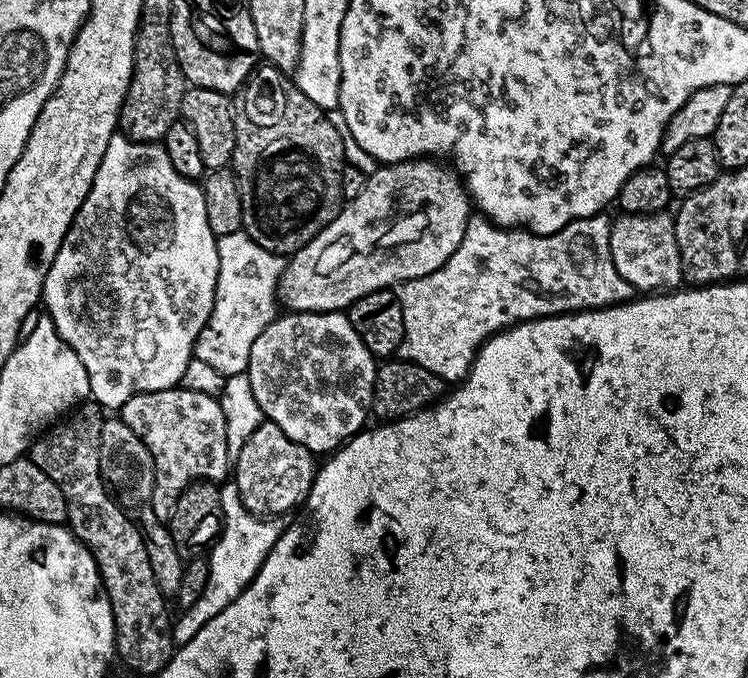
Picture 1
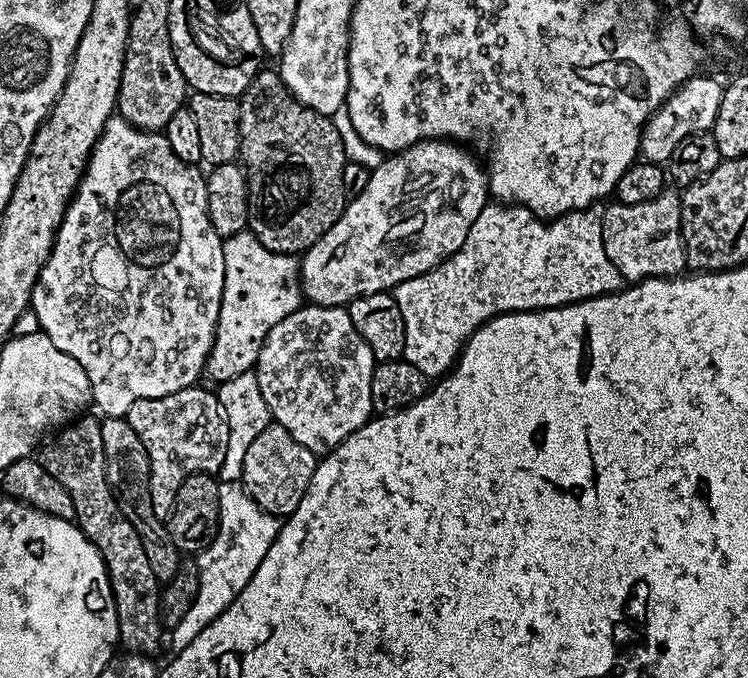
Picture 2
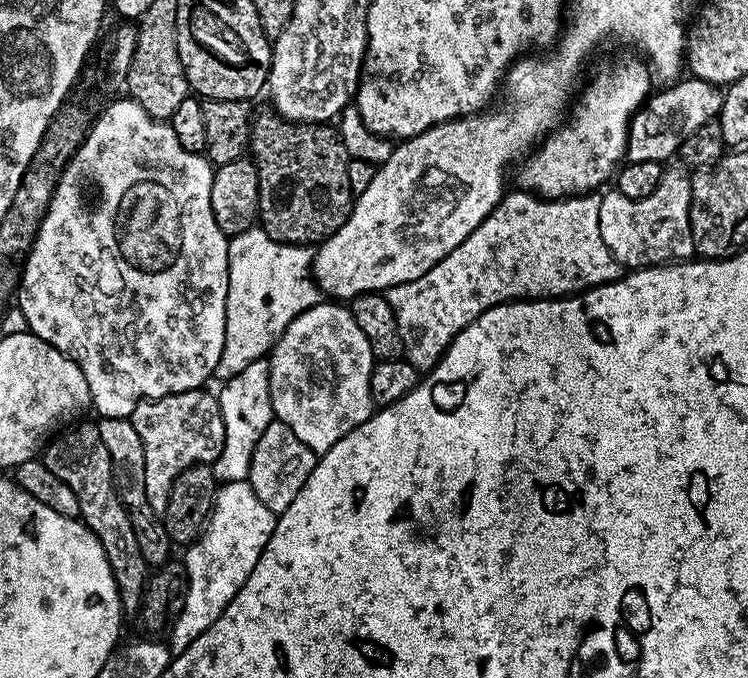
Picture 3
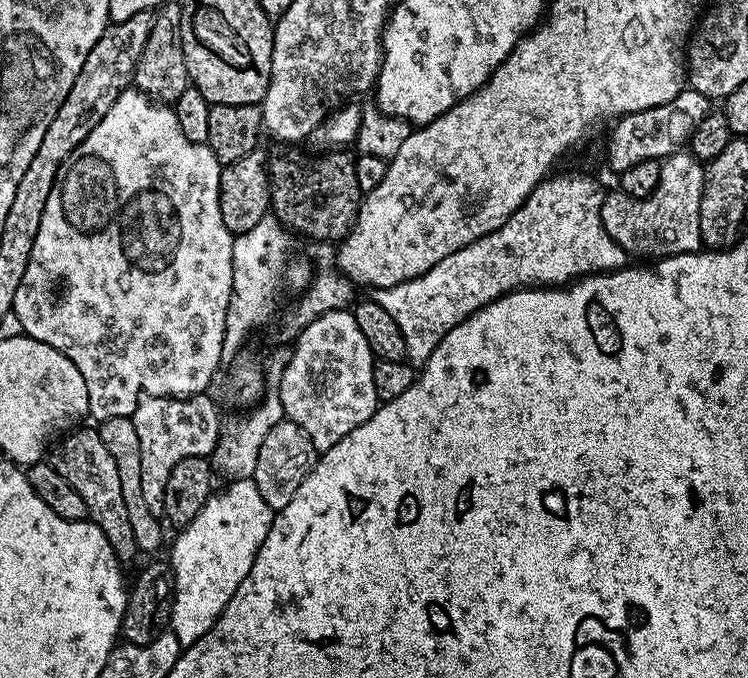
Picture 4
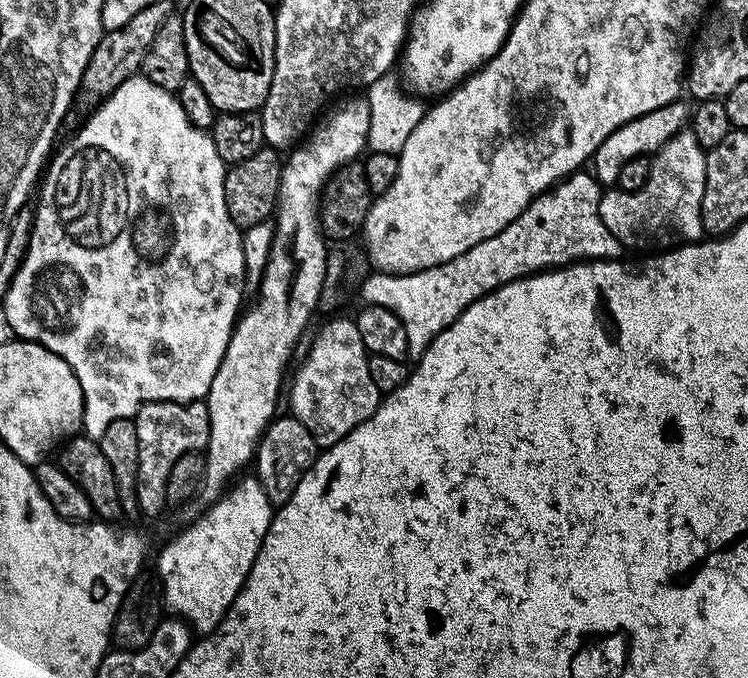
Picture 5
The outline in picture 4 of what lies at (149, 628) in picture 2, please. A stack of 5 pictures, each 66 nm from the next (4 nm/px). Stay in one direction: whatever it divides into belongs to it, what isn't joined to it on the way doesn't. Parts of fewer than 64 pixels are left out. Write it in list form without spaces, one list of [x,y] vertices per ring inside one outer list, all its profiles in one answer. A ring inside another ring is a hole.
[[[77,427],[67,433],[51,449],[50,463],[74,490],[86,502],[88,519],[96,524],[106,534],[110,546],[116,551],[116,558],[121,562],[132,560],[138,556],[134,542],[134,530],[130,530],[130,514],[126,514],[126,502],[122,502],[122,482],[118,482],[118,466],[116,460],[110,458],[110,450],[102,442],[99,431],[95,427]]]

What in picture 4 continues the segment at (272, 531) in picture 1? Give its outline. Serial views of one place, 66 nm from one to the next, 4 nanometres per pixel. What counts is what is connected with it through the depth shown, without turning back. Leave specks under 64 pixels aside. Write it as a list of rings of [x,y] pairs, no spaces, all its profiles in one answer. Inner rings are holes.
[[[252,479],[225,483],[225,488],[213,491],[211,498],[198,510],[194,522],[183,525],[172,544],[172,619],[170,631],[178,638],[181,649],[189,648],[202,634],[218,622],[226,602],[234,598],[234,590],[242,586],[242,578],[250,574],[254,558],[266,542],[274,510],[266,506],[266,498],[258,494]]]

